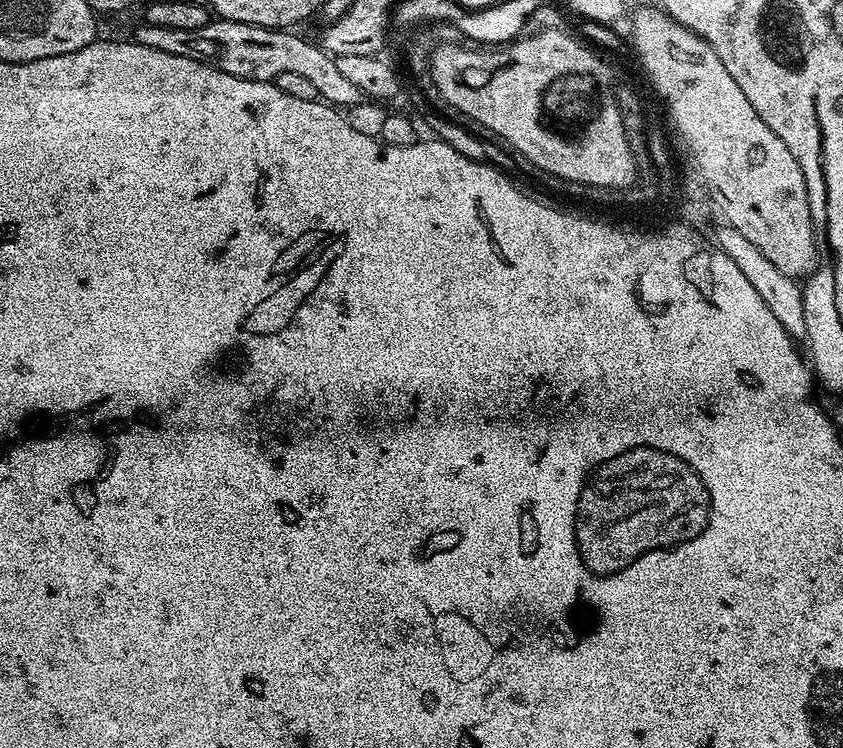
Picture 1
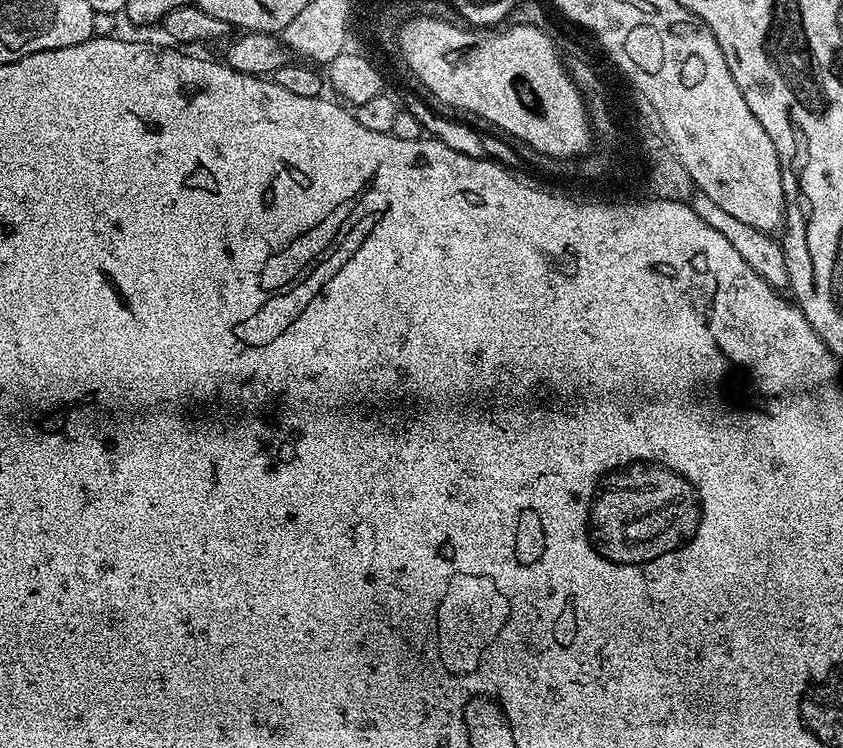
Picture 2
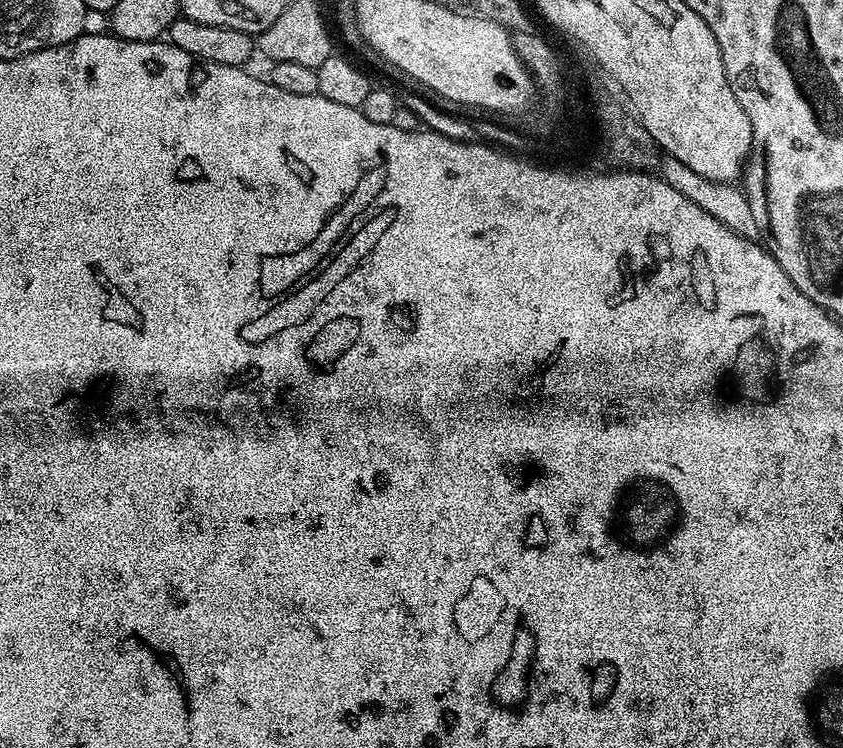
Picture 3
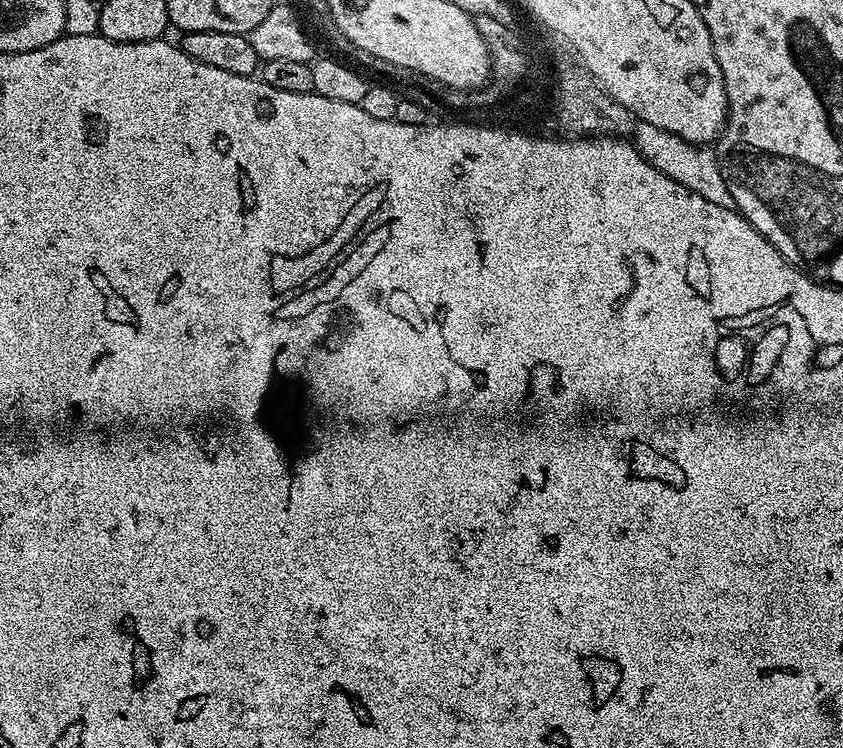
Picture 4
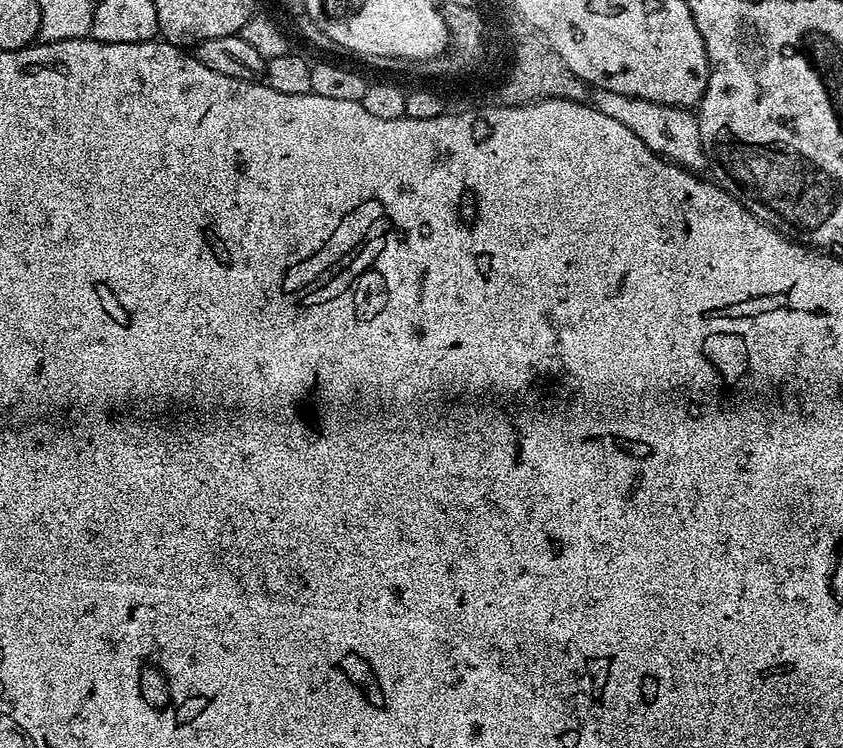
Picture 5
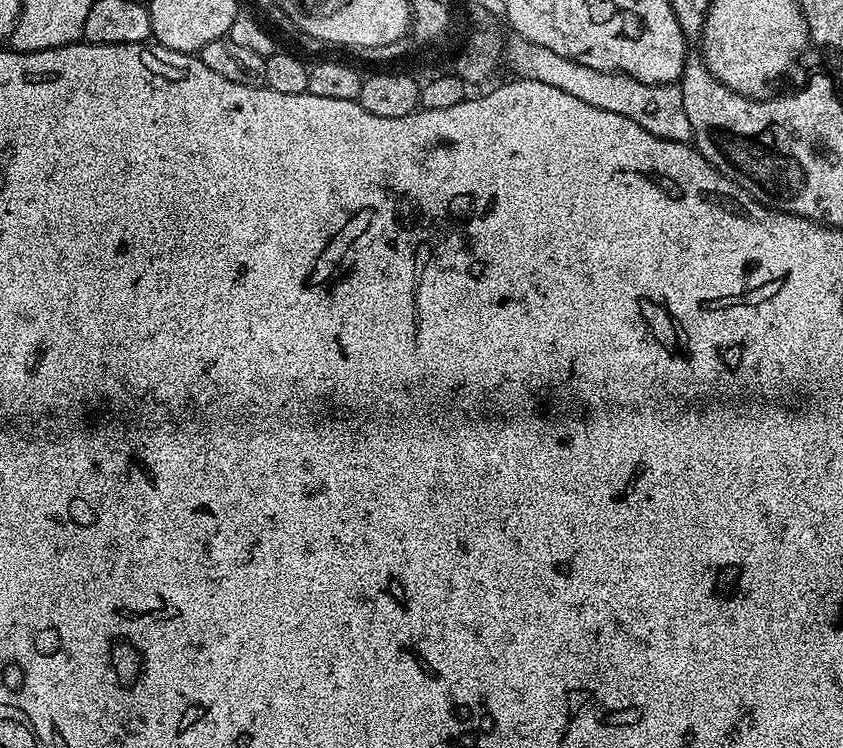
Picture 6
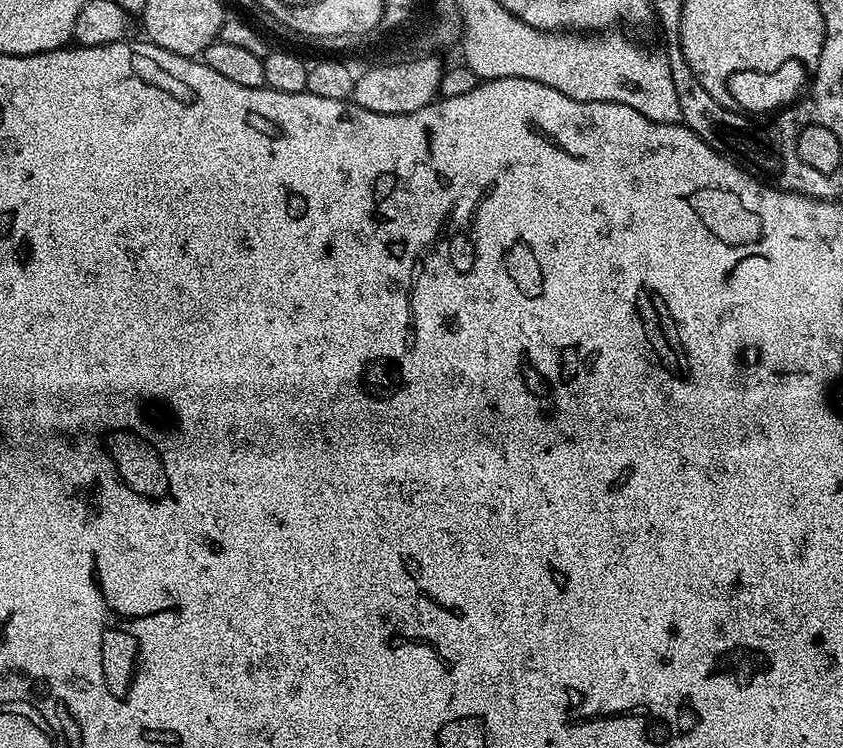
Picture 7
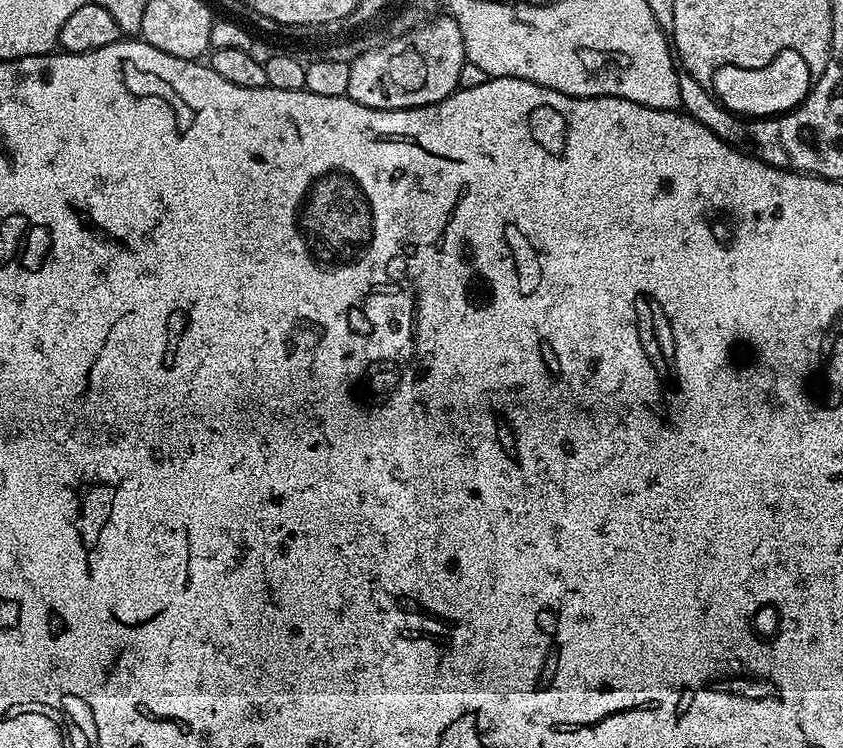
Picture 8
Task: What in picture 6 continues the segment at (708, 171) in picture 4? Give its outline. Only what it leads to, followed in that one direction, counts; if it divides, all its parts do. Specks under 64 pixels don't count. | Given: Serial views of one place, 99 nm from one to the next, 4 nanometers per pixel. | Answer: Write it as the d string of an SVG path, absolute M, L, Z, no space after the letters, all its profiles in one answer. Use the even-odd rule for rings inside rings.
M512 38L512 41L507 41L506 44L506 61L512 66L516 72L515 75L521 80L533 80L534 82L546 82L546 86L554 86L554 90L562 90L566 94L572 95L574 98L579 98L582 102L587 102L590 106L598 106L602 110L610 110L614 114L622 114L626 118L630 118L634 122L638 122L638 126L642 126L642 130L650 130L650 134L654 134L658 138L666 138L667 140L682 140L685 142L692 140L692 131L690 130L690 118L686 118L686 110L682 110L682 94L676 84L647 84L646 82L638 82L629 76L623 76L621 72L599 72L598 70L590 70L590 66L582 66L575 64L572 60L564 60L562 54L554 54L554 50L546 50L546 46L538 46L529 40L521 40Z

